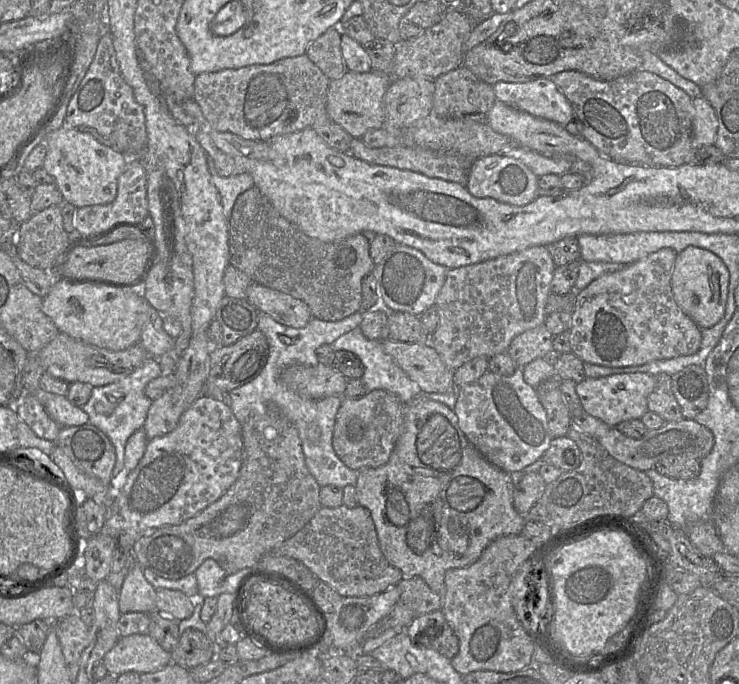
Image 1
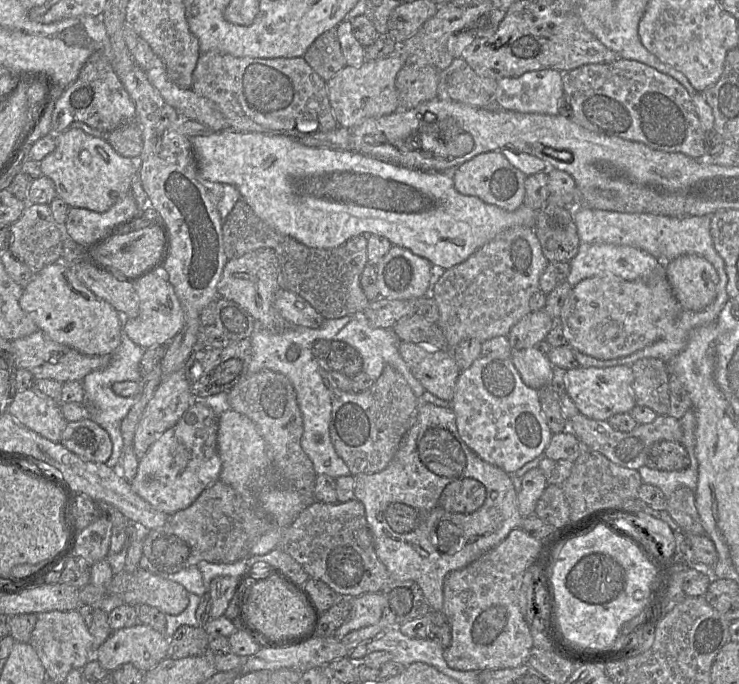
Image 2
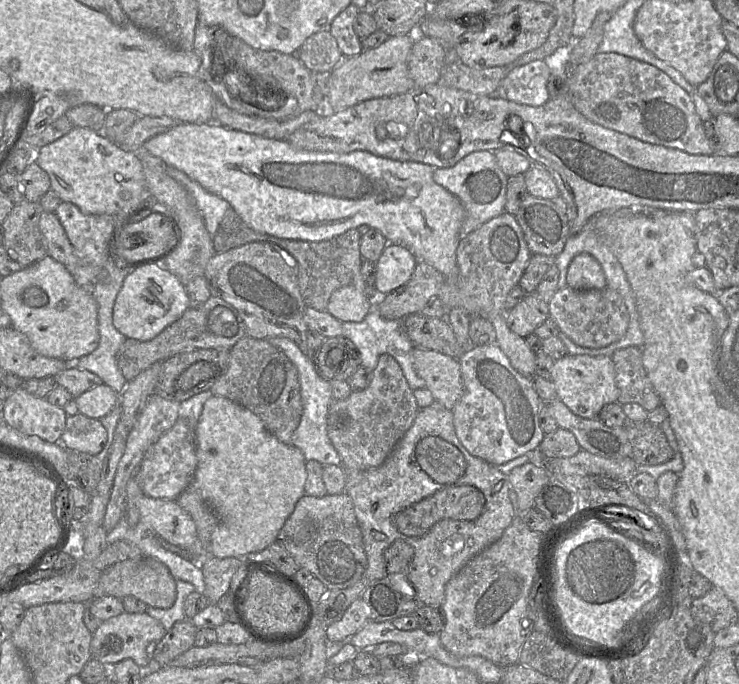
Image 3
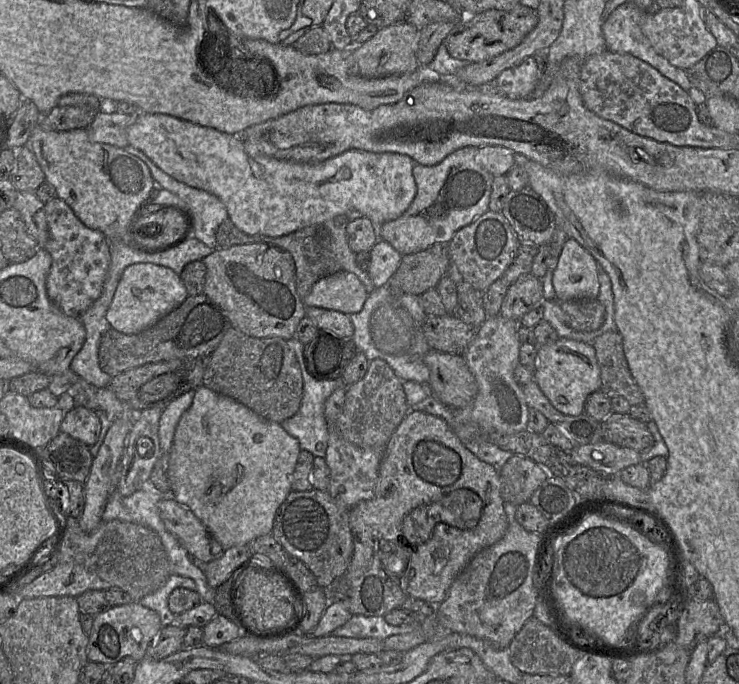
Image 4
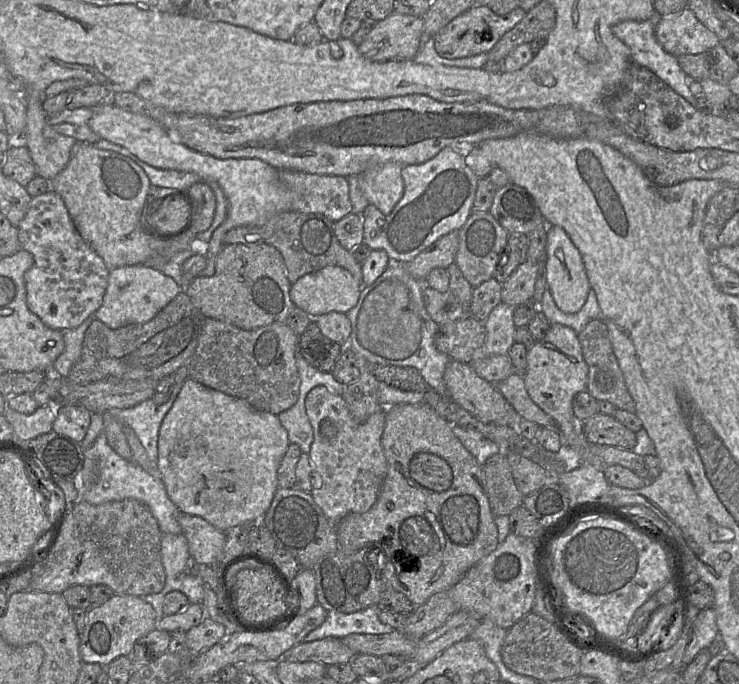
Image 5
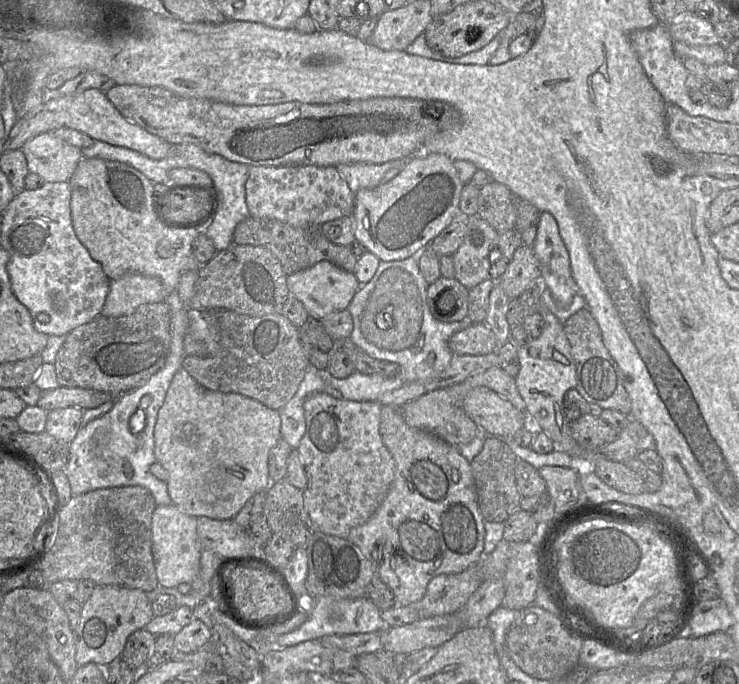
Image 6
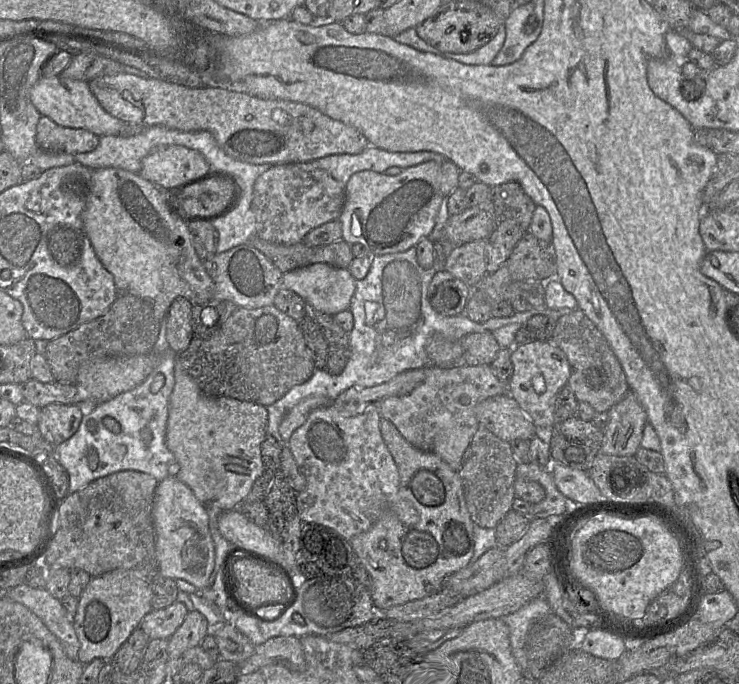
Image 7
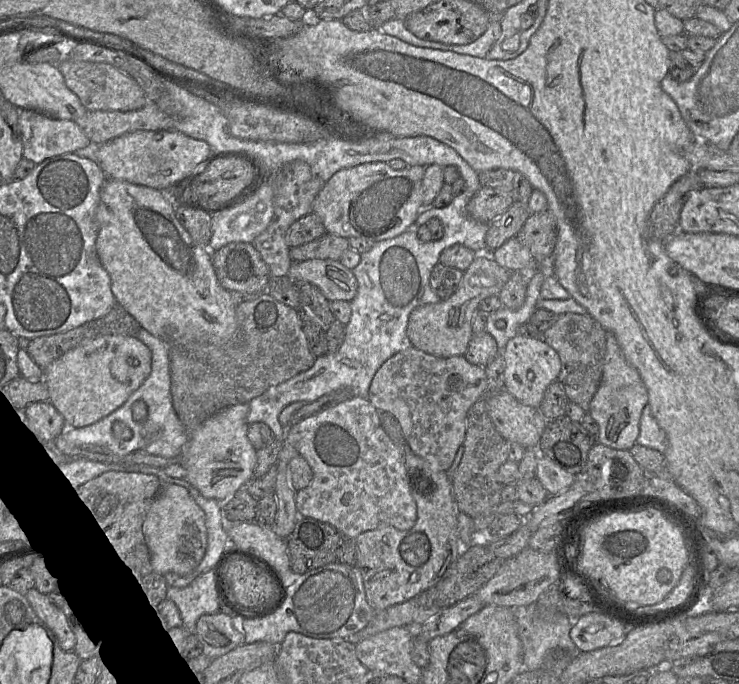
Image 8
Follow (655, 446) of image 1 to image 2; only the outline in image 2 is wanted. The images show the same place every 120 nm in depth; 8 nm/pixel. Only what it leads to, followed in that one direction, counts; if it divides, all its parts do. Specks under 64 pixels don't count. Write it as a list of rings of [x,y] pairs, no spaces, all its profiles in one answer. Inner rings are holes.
[[[580,413],[569,419],[567,424],[568,430],[589,448],[601,453],[616,465],[633,470],[638,470],[646,464],[648,453],[654,444],[664,440],[681,443],[683,438],[679,420],[670,416],[658,415],[653,422],[638,424],[630,432],[616,431],[607,421],[593,420]]]

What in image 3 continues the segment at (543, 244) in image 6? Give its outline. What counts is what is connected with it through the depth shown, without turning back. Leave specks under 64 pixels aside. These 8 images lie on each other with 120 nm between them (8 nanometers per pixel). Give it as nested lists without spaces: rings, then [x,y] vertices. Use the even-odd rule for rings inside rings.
[[[590,254],[576,255],[569,264],[566,284],[579,290],[601,290],[606,287],[606,278],[599,262]]]

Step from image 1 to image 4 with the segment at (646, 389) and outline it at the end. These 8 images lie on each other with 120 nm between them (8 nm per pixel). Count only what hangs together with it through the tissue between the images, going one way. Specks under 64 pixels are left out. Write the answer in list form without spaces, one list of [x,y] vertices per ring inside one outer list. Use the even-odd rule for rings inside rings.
[[[558,338],[551,344],[539,346],[533,374],[533,381],[551,404],[569,416],[584,414],[586,398],[601,387],[601,372],[594,347],[574,339]]]

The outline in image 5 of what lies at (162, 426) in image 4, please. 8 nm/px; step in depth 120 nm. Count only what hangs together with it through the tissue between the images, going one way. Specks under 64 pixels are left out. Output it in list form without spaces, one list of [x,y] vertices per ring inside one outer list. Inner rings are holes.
[[[183,383],[173,384],[169,393],[169,399],[167,402],[163,404],[158,405],[154,402],[153,399],[148,399],[131,408],[122,409],[120,411],[106,411],[106,412],[115,412],[115,415],[122,424],[127,425],[133,429],[139,441],[143,445],[149,460],[154,464],[156,464],[158,460],[157,445],[158,445],[158,436],[161,423],[166,414],[168,413],[168,411],[171,409],[175,399],[177,398],[181,390],[182,384]]]

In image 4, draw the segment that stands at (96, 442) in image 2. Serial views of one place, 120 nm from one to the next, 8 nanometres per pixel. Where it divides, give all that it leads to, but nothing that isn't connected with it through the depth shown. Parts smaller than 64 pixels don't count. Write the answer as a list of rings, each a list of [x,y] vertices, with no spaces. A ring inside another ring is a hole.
[[[75,406],[64,413],[60,431],[87,446],[92,446],[97,442],[101,432],[98,413],[83,406]]]

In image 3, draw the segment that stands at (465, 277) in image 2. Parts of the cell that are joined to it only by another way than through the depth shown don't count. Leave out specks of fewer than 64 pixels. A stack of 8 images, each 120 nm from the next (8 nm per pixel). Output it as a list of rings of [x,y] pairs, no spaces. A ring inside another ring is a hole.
[[[504,211],[460,238],[456,250],[459,275],[455,283],[445,281],[438,298],[446,310],[460,308],[471,316],[505,314],[507,296],[518,286],[531,255],[515,215]]]

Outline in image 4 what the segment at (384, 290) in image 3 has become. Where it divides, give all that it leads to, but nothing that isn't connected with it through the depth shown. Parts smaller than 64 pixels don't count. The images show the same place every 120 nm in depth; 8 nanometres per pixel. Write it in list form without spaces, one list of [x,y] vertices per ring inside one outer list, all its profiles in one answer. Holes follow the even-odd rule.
[[[384,240],[377,241],[370,250],[370,255],[367,273],[373,285],[378,288],[388,284],[401,263],[402,255]]]

